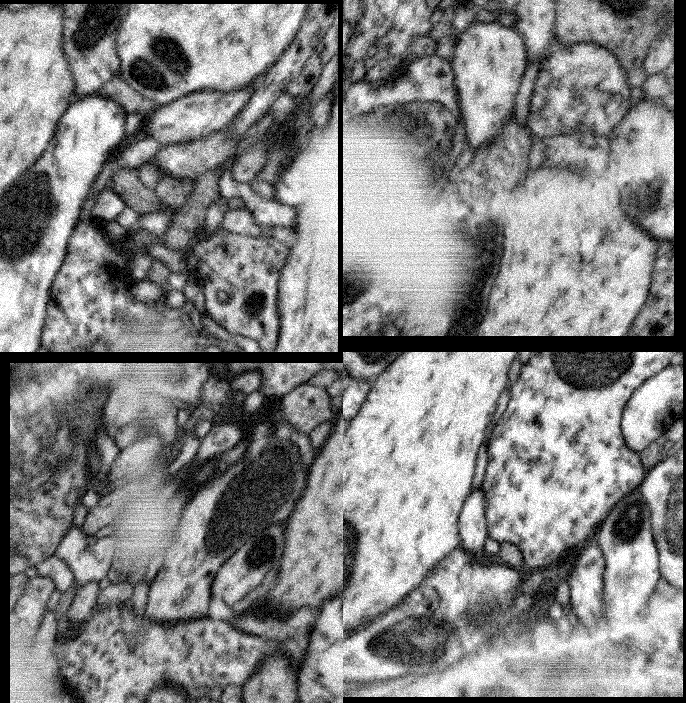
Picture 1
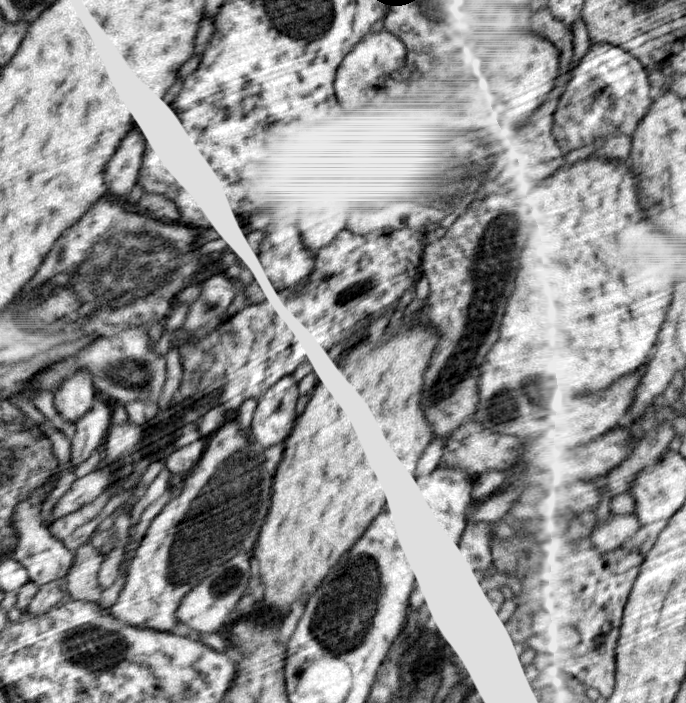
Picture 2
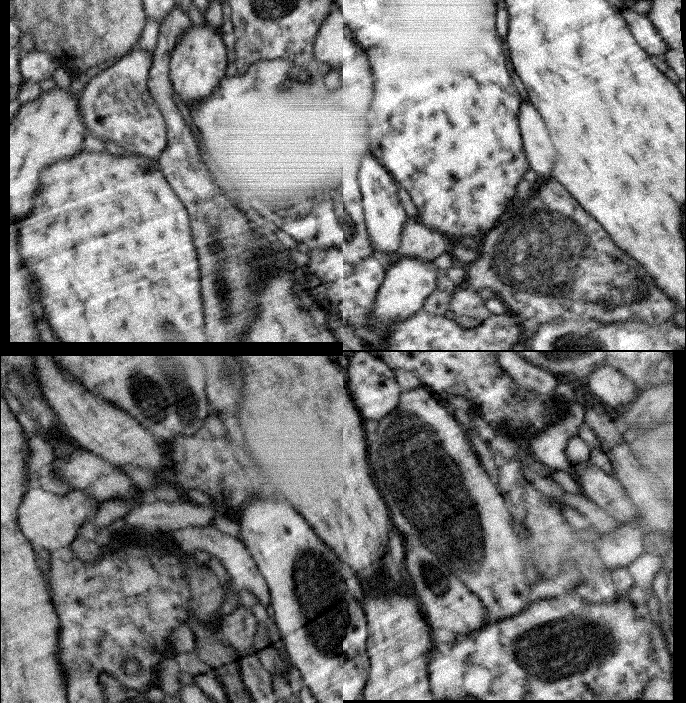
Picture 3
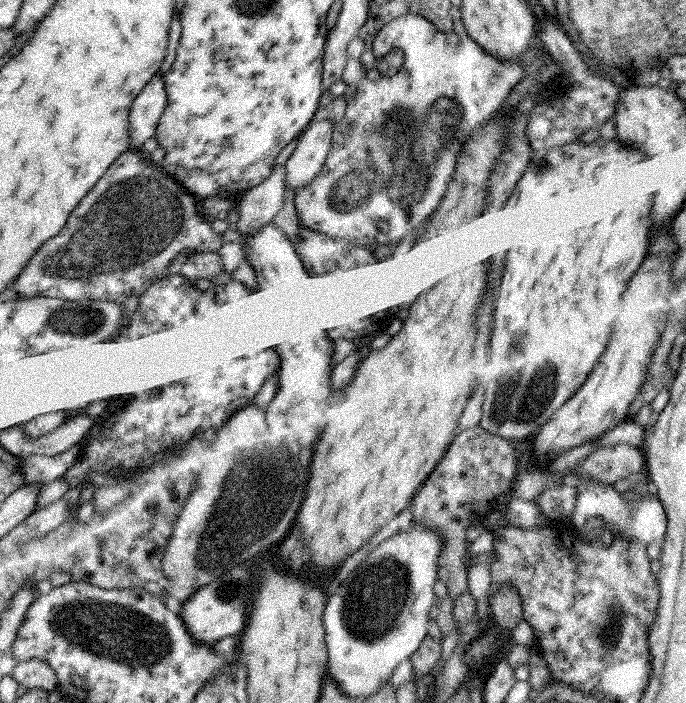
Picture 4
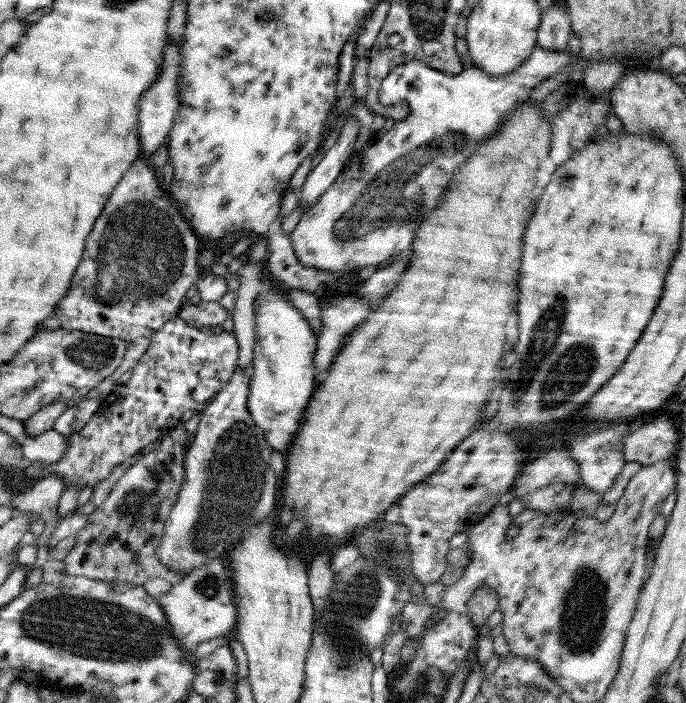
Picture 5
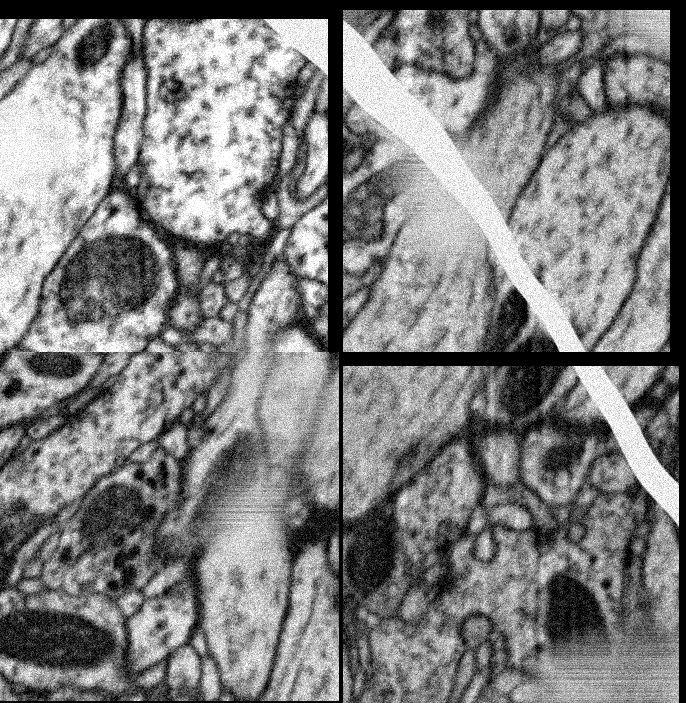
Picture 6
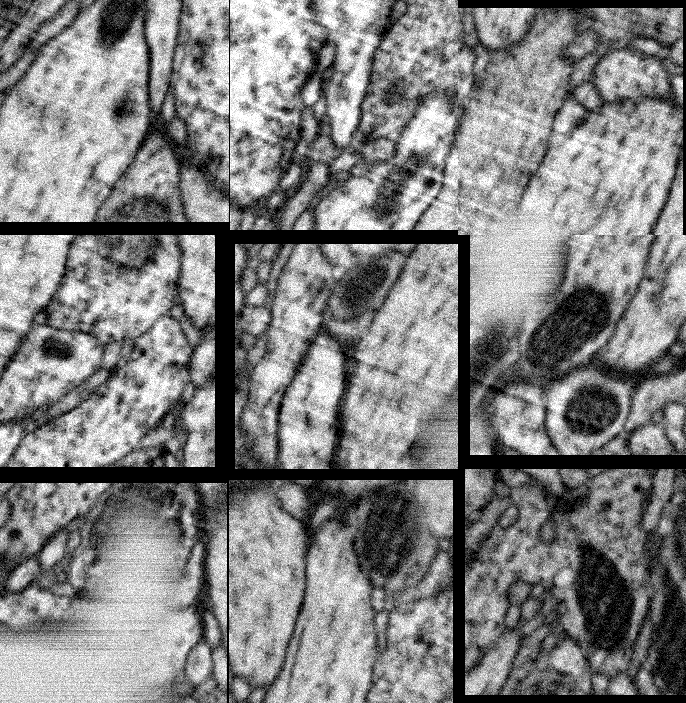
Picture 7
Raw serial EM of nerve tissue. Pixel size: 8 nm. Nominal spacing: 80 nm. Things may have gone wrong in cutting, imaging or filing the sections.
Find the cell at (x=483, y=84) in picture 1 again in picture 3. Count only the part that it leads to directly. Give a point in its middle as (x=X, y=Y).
(x=200, y=60)

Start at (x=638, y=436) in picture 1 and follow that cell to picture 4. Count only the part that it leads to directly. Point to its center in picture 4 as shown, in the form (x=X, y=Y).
(x=355, y=10)

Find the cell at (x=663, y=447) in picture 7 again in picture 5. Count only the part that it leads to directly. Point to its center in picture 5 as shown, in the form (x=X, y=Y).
(x=655, y=442)

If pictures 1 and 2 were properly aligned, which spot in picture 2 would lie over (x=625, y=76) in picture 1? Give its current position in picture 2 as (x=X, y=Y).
(x=648, y=83)

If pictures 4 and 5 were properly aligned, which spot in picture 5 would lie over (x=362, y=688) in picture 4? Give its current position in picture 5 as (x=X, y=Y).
(x=348, y=681)

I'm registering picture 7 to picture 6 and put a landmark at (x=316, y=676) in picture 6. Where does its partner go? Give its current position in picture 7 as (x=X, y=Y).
(x=333, y=674)

